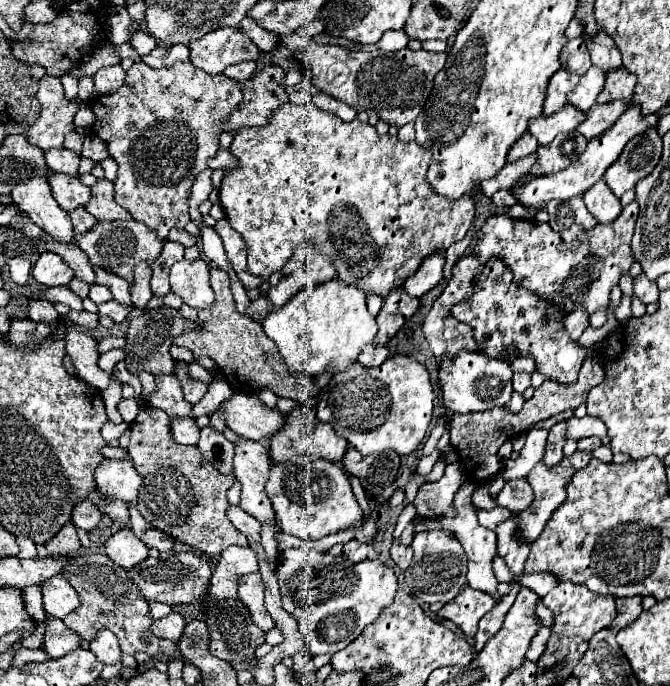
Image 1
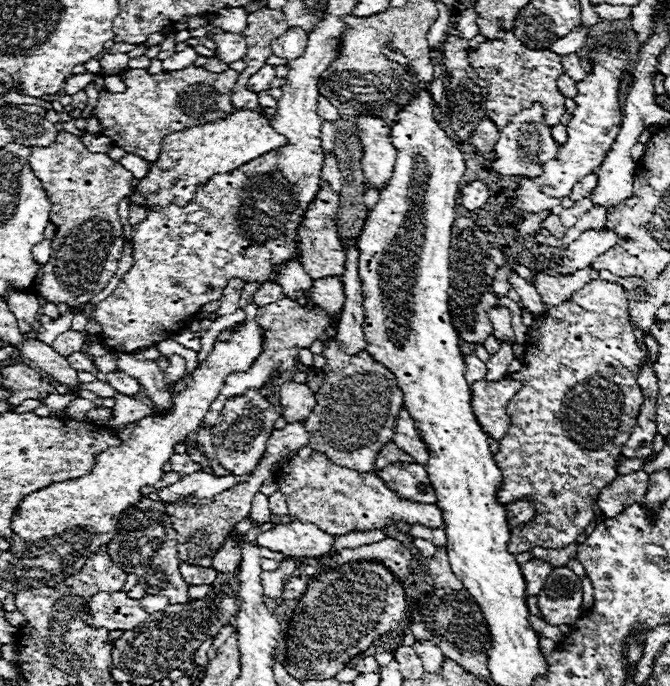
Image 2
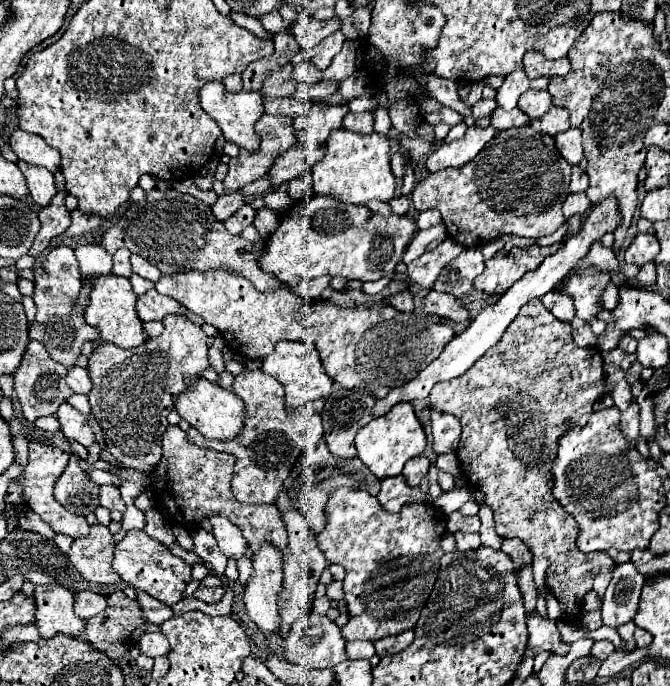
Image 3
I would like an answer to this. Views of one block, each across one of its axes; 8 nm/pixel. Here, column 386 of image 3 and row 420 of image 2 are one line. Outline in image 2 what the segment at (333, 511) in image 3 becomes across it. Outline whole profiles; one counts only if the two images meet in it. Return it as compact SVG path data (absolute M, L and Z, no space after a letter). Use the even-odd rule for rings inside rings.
M592 280L568 300L538 316L528 328L522 370L508 374L512 380L522 382L522 388L512 396L508 408L512 418L510 434L500 440L500 452L494 456L502 470L502 490L498 492L498 500L510 504L518 498L530 498L536 508L536 516L531 521L512 530L510 554L514 556L530 552L536 546L556 550L576 542L594 518L592 506L598 500L598 494L618 476L616 468L622 458L622 446L636 426L644 400L642 390L636 384L644 352L636 346L628 309L626 290L620 284ZM602 378L614 384L602 384Z

